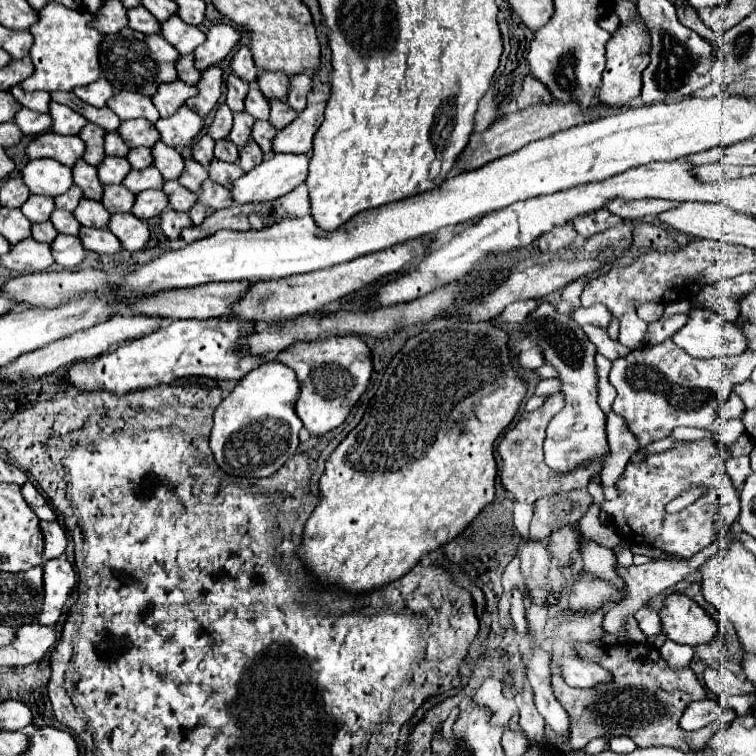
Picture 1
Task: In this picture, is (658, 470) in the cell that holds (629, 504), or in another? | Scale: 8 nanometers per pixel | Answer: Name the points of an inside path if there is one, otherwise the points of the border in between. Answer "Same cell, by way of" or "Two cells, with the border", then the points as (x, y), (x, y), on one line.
Same cell, by way of (647, 492)

